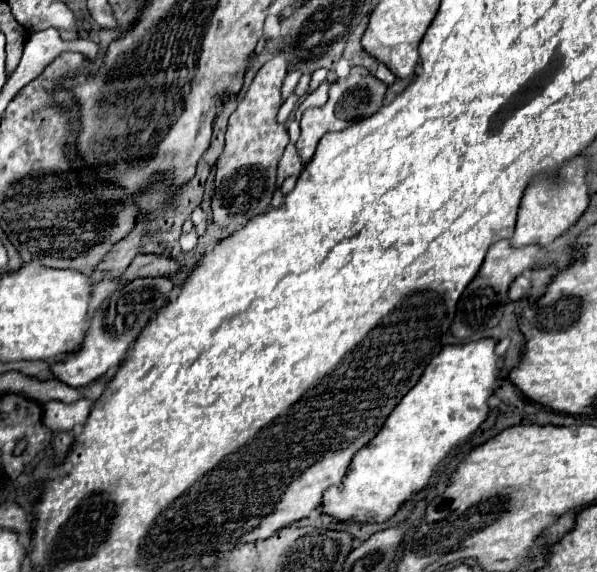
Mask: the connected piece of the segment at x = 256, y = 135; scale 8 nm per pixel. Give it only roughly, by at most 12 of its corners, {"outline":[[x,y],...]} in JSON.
{"outline":[[285,54],[255,76],[217,160],[213,224],[271,210],[289,144]]}

